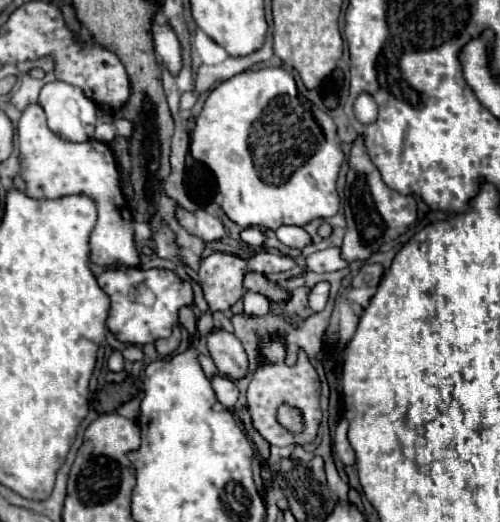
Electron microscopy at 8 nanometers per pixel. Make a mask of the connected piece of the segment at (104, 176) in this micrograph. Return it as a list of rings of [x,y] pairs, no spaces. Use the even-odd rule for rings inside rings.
[[[38,103],[28,105],[18,121],[18,163],[20,177],[24,181],[24,193],[32,199],[60,199],[68,195],[86,195],[96,201],[98,221],[90,235],[90,261],[96,265],[126,265],[136,267],[140,263],[134,247],[132,215],[120,189],[120,175],[112,149],[96,139],[86,143],[70,143],[58,139],[46,125],[46,113]]]

